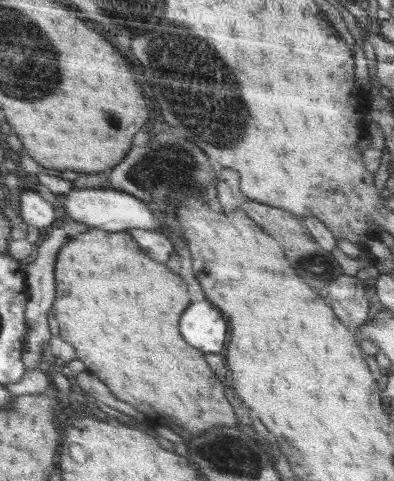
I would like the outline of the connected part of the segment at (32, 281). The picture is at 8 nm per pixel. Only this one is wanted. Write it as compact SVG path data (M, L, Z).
M53 228L52 233L46 236L46 240L38 246L38 255L33 262L26 266L25 285L29 292L28 301L25 309L25 322L27 323L27 334L22 350L22 361L25 369L34 369L43 366L42 351L44 343L48 343L51 333L48 327L48 312L52 309L55 300L55 263L59 249L70 239L64 230Z

